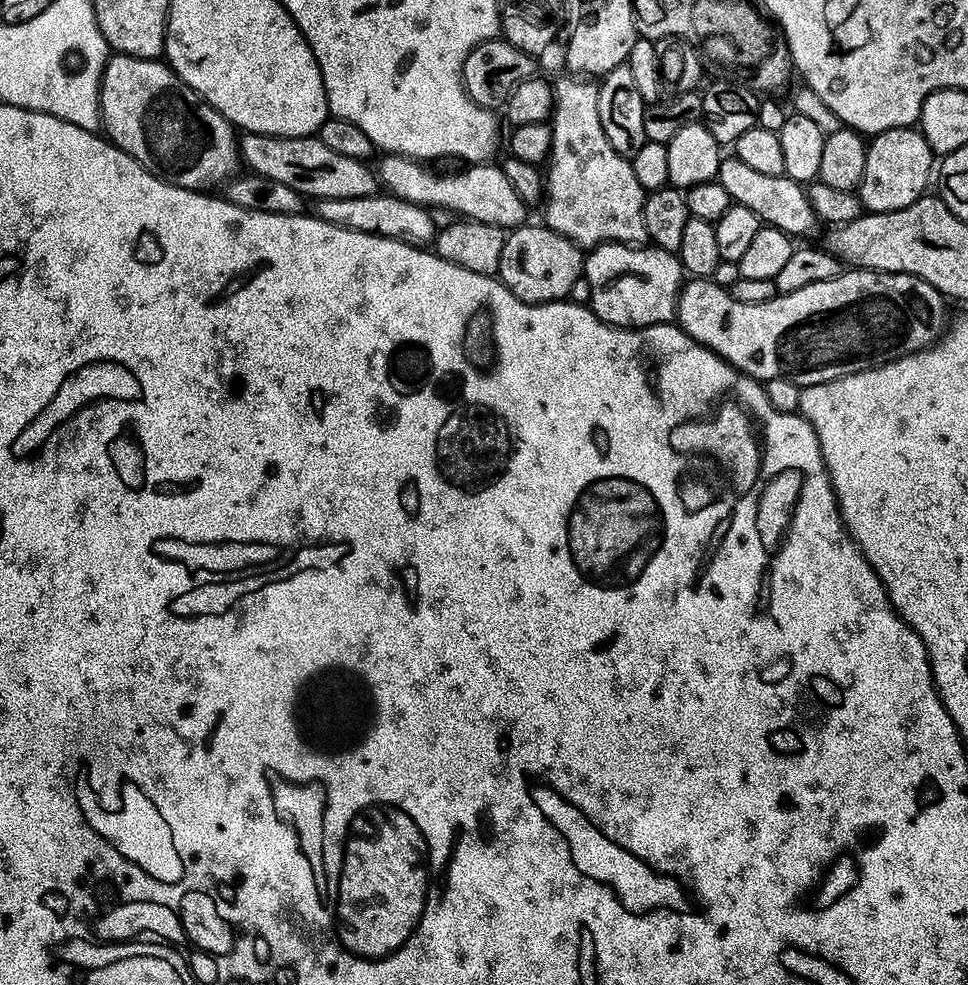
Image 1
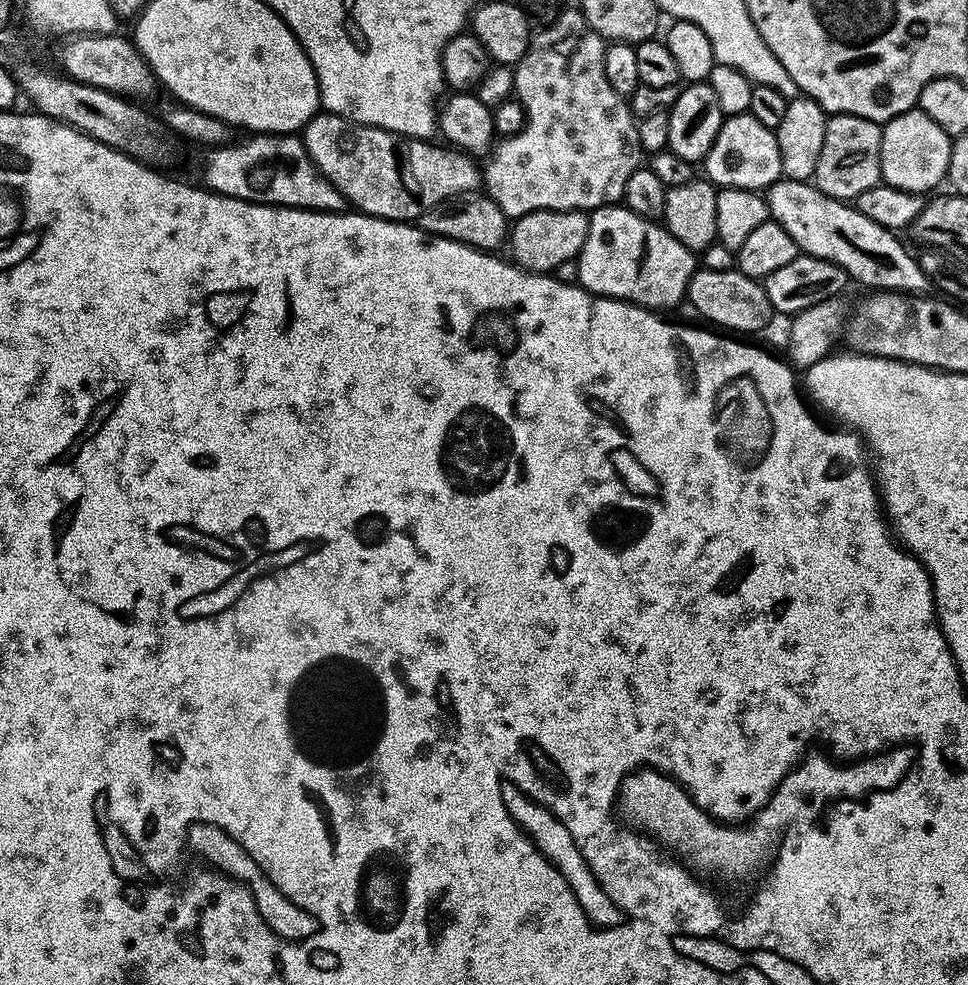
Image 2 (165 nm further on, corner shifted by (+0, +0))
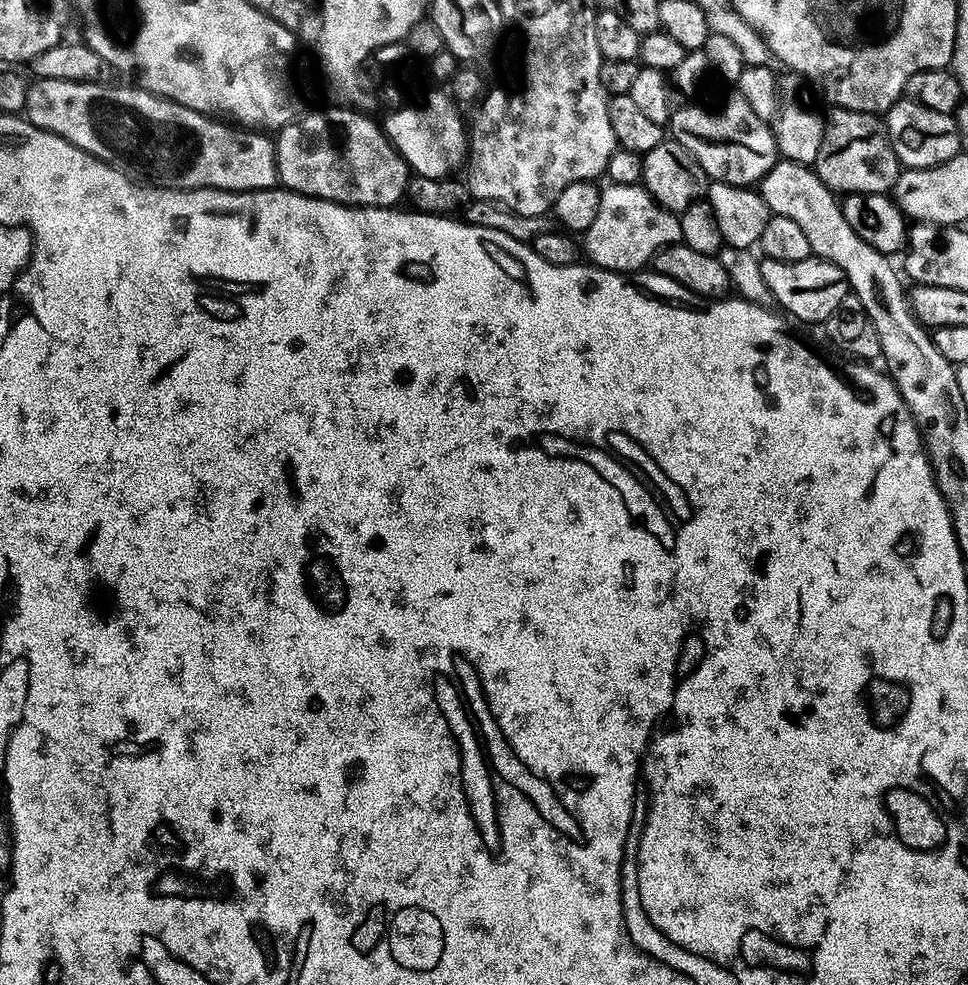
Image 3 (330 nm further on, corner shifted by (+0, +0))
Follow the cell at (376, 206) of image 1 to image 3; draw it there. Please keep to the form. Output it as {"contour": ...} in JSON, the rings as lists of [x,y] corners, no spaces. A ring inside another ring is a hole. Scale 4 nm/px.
{"contour":[[[37,79],[29,87],[28,97],[24,103],[23,115],[36,128],[41,128],[47,132],[52,132],[56,136],[61,136],[66,142],[78,146],[86,154],[90,154],[95,160],[101,160],[114,170],[124,173],[133,181],[145,186],[155,186],[158,188],[178,188],[187,190],[189,188],[221,188],[227,192],[257,192],[263,188],[275,188],[278,184],[278,169],[276,166],[276,145],[271,135],[260,130],[249,130],[244,126],[233,126],[220,118],[205,116],[198,110],[190,110],[173,100],[167,100],[164,96],[155,96],[153,92],[146,88],[133,86],[133,88],[119,88],[116,82],[96,83],[94,81],[58,81]]]}

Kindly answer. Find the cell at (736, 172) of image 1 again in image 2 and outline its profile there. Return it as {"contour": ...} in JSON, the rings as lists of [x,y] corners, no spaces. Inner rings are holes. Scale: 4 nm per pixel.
{"contour":[[[781,178],[776,184],[772,184],[766,190],[768,211],[771,219],[794,238],[794,242],[800,247],[805,256],[817,256],[826,262],[834,262],[842,266],[842,270],[853,281],[865,284],[868,290],[883,290],[885,292],[906,292],[909,294],[928,294],[933,291],[932,280],[923,272],[917,257],[908,253],[908,248],[899,239],[897,233],[889,228],[878,226],[878,222],[866,218],[851,203],[843,200],[835,200],[816,189],[815,183],[802,180],[790,180]]]}

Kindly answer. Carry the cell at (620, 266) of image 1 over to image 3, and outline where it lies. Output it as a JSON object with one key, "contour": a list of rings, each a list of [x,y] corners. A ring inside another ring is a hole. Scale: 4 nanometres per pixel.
{"contour":[[[608,184],[600,190],[598,218],[582,233],[582,252],[597,268],[631,274],[641,271],[659,248],[681,241],[679,215],[660,207],[640,184]]]}

